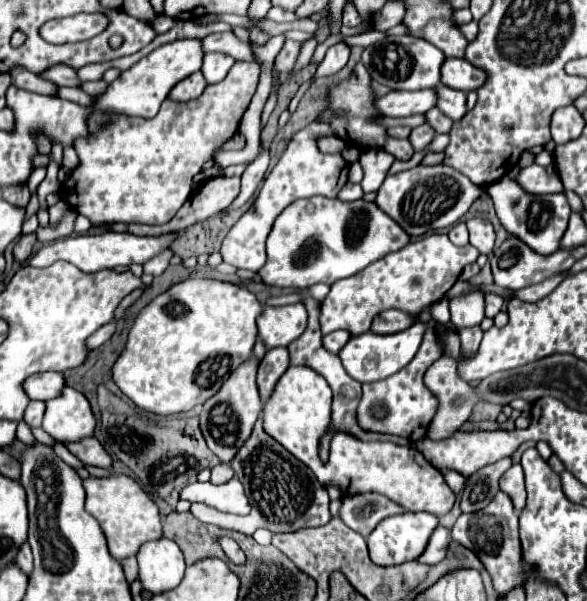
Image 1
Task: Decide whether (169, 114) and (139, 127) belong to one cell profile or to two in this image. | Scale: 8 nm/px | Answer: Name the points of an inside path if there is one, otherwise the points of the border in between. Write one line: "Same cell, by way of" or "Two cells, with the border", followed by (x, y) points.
Same cell, by way of (156, 127)

